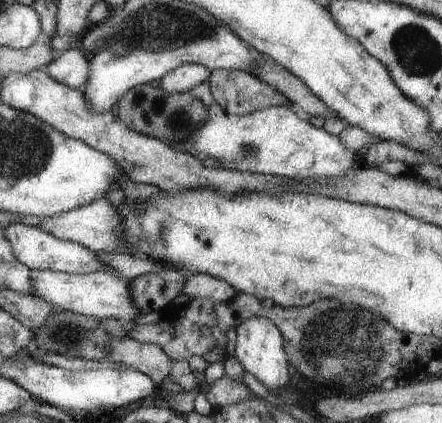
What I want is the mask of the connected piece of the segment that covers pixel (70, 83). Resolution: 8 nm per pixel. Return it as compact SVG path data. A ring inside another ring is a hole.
M77 47L66 49L58 59L54 59L50 65L44 66L42 70L57 82L74 89L82 90L89 82L89 60Z

